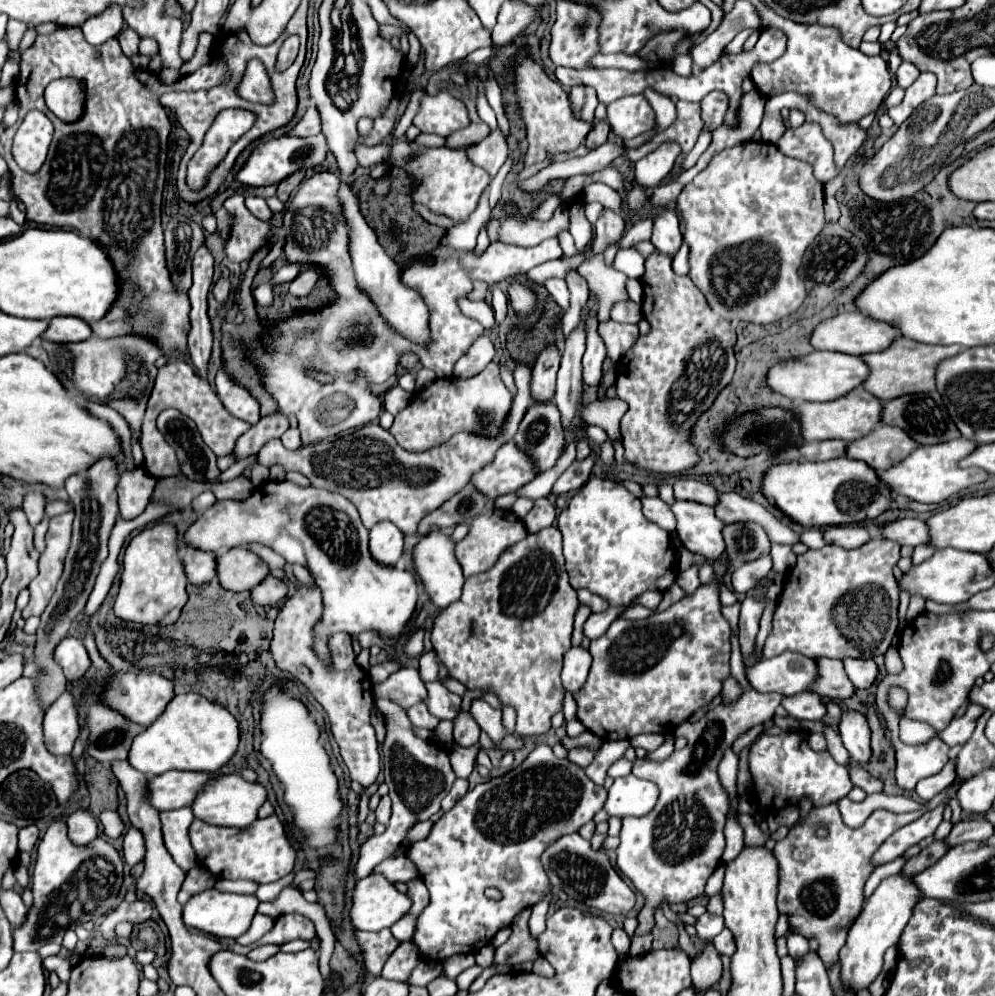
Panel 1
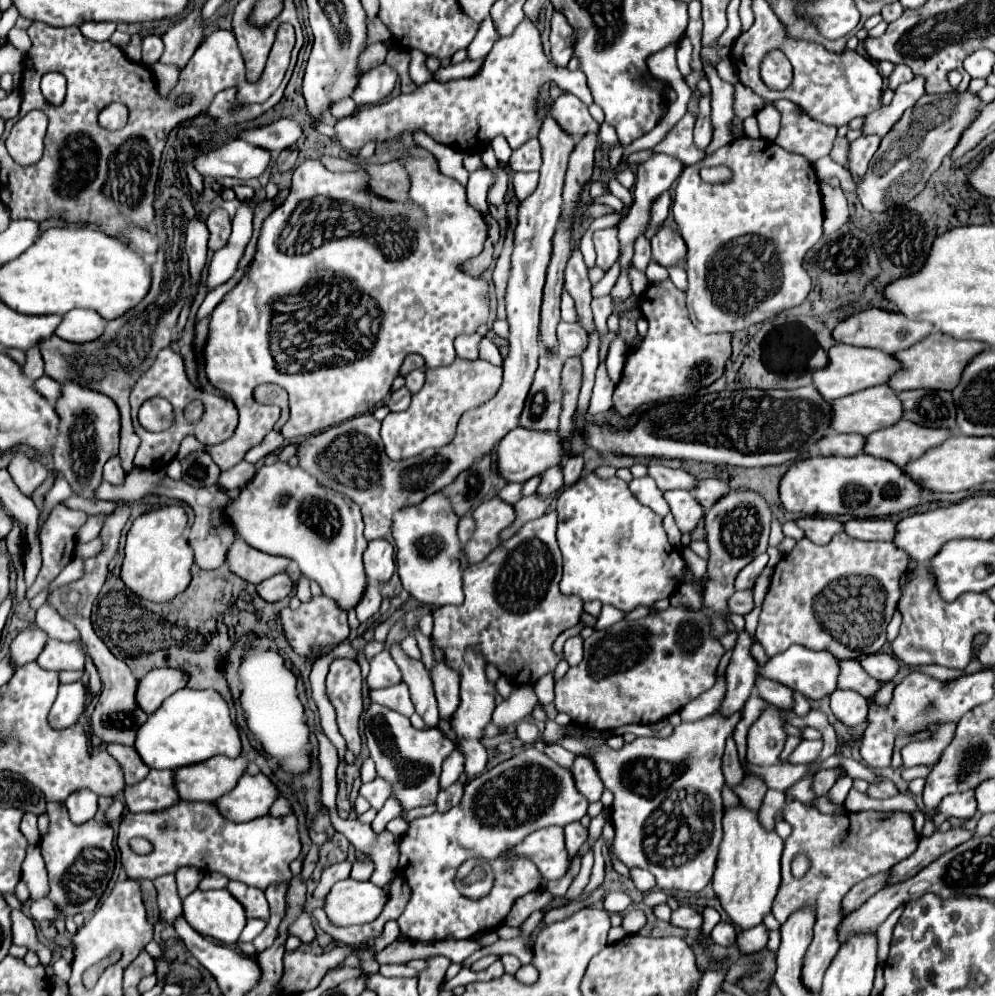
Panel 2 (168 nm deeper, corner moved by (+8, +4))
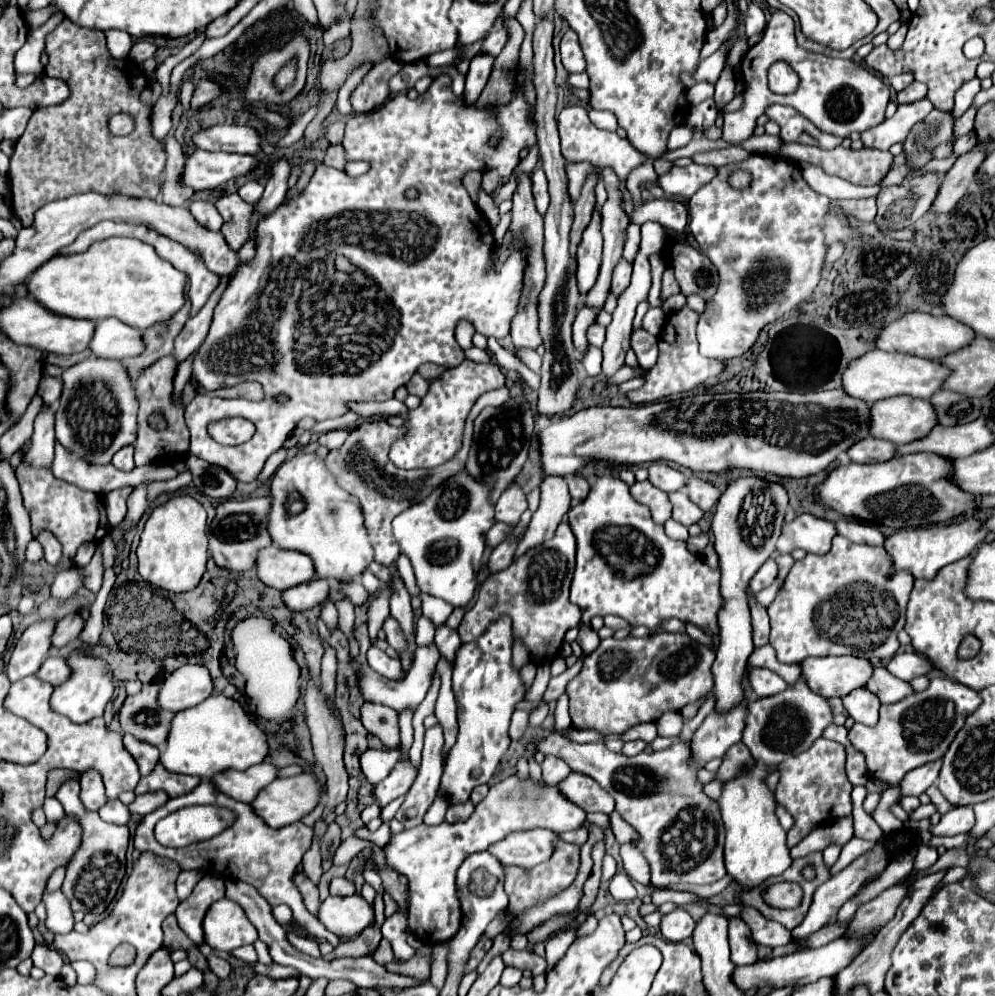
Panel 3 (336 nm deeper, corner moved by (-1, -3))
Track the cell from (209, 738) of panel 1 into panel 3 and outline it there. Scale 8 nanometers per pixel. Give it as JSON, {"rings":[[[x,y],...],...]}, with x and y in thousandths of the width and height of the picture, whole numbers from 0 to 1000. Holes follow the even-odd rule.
{"rings":[[[212,698],[208,704],[176,718],[168,750],[162,756],[162,766],[176,776],[212,782],[228,772],[244,774],[258,768],[268,760],[268,756],[270,748],[266,734],[260,732],[260,728],[244,714],[242,706],[226,698]]]}

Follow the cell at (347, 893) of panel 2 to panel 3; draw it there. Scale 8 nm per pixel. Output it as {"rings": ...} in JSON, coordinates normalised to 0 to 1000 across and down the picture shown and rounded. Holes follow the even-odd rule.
{"rings":[[[363,899],[329,901],[319,915],[319,923],[343,943],[361,939],[375,925],[375,911]]]}

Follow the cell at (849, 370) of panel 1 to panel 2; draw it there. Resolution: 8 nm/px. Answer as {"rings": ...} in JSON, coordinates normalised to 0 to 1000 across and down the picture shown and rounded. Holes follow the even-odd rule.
{"rings":[[[838,345],[832,351],[832,367],[816,373],[816,384],[828,402],[838,402],[874,388],[890,386],[890,380],[894,380],[894,376],[898,376],[903,369],[905,369],[903,363],[898,363],[898,359],[894,355],[888,355],[886,351]]]}

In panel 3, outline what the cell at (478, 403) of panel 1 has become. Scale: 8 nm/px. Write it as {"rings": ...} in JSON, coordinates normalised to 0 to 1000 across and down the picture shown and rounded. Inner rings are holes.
{"rings":[[[465,362],[463,366],[449,370],[441,381],[433,383],[429,397],[423,401],[423,407],[411,413],[407,423],[409,437],[393,449],[393,455],[391,455],[393,463],[403,471],[419,471],[419,469],[433,471],[451,463],[457,457],[457,453],[461,453],[465,427],[479,399],[485,397],[487,393],[499,391],[506,387],[508,387],[508,379],[499,364]]]}

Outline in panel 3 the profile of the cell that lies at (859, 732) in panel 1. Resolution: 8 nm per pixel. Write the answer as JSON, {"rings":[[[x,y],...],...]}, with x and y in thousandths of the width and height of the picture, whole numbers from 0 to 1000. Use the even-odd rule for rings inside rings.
{"rings":[[[869,690],[859,692],[855,698],[847,700],[847,708],[849,708],[849,712],[853,714],[853,718],[855,718],[861,726],[879,728],[881,722],[883,722],[885,704],[883,704],[875,694],[871,694]]]}

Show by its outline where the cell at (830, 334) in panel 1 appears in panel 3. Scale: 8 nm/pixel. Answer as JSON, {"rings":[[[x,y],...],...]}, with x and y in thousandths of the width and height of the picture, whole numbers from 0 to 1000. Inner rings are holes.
{"rings":[[[920,312],[891,326],[881,340],[881,348],[887,352],[902,352],[902,354],[914,354],[914,356],[924,356],[934,360],[946,360],[958,352],[968,350],[968,346],[974,346],[978,340],[980,340],[980,332],[976,332],[976,328],[960,322],[954,316],[948,316],[948,314],[934,316],[934,314]]]}

